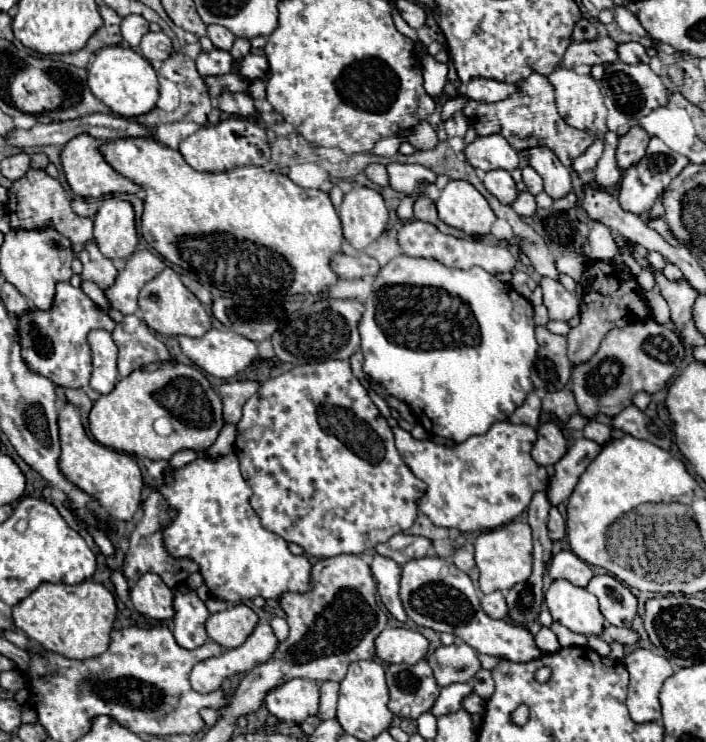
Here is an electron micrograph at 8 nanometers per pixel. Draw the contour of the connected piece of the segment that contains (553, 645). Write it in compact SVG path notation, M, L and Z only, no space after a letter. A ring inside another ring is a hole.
M541 628L541 632L535 636L535 642L543 654L553 654L553 652L561 650L557 636L549 628Z

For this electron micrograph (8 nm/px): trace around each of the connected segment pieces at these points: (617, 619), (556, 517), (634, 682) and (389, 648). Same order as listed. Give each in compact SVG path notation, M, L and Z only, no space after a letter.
M609 574L593 576L587 590L599 598L601 614L605 620L619 628L631 628L637 614L637 598L627 590L625 584Z
M551 508L551 512L549 512L549 538L551 540L563 540L565 534L567 534L567 530L565 530L563 516L559 514L557 508Z
M637 648L623 658L623 664L631 674L627 708L633 722L659 722L659 692L663 682L673 676L671 662L647 648Z
M387 628L377 636L377 656L387 664L417 664L427 658L429 640L411 628Z

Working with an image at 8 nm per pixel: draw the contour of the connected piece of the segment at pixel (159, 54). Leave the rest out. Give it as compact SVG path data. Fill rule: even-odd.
M147 32L139 48L147 60L167 60L173 54L173 42L165 32Z

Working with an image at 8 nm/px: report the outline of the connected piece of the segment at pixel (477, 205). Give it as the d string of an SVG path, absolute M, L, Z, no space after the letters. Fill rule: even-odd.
M449 180L435 204L439 218L465 234L485 234L497 220L487 200L465 180Z

